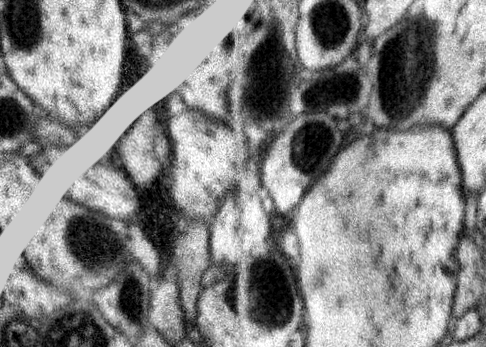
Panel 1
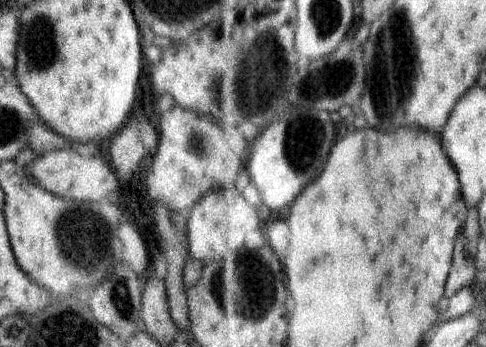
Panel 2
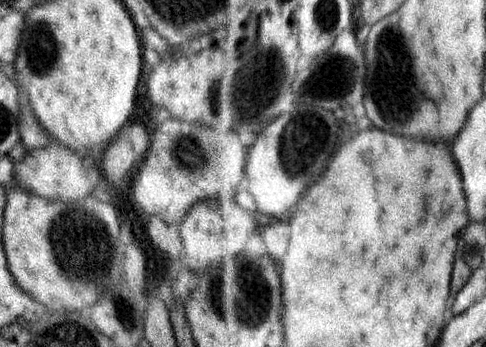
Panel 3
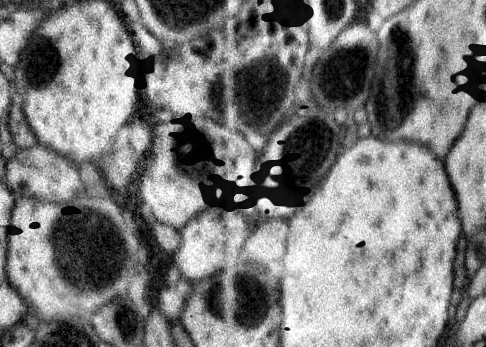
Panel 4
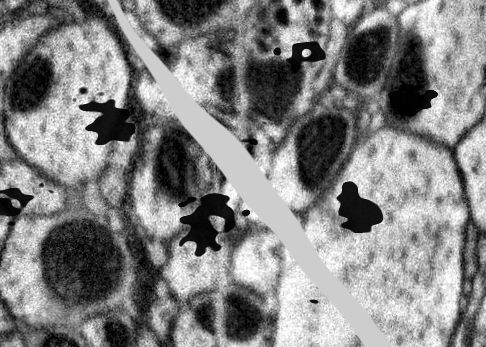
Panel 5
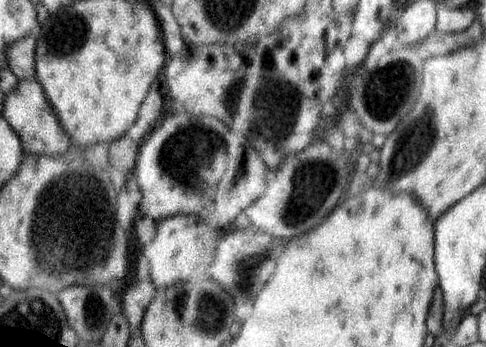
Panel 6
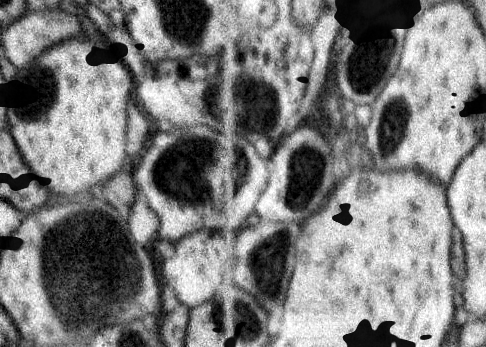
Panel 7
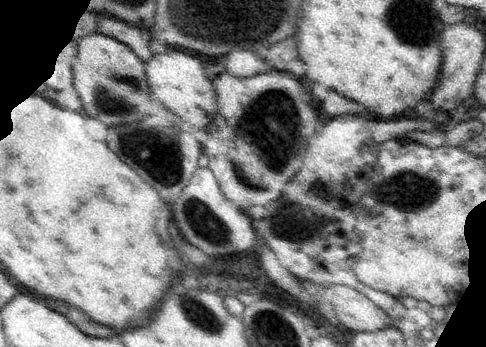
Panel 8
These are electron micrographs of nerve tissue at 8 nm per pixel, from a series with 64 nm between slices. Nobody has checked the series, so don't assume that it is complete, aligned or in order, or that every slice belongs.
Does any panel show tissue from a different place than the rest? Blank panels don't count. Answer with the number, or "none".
none

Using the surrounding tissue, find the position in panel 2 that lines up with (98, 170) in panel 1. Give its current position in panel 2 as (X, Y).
(86, 160)

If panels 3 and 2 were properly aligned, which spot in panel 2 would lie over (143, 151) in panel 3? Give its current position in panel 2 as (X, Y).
(149, 147)

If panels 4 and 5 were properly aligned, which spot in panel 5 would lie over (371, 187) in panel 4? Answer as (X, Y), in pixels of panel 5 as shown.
(382, 173)

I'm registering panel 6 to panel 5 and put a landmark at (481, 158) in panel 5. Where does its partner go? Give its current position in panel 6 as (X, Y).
(461, 226)

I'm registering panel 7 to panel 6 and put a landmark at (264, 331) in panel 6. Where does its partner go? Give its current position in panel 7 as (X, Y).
(298, 323)

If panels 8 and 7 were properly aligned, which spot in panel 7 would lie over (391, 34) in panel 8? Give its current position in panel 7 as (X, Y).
(52, 114)

